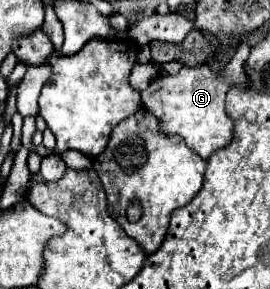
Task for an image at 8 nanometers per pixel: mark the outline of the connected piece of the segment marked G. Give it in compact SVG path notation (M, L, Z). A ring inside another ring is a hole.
M241 42L237 54L227 64L225 74L217 76L207 64L197 68L181 68L175 76L159 76L141 92L141 102L159 120L159 130L165 136L181 136L185 144L207 160L215 150L225 148L233 140L233 120L225 114L225 94L233 84L243 84L243 64L249 56L251 44ZM239 60L239 62L237 62Z

